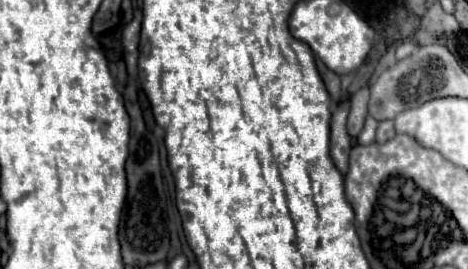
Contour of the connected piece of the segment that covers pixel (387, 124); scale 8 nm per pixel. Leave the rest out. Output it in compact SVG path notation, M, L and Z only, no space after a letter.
M384 120L384 122L380 122L378 132L376 132L376 140L378 140L378 142L386 142L386 140L390 140L390 138L394 138L394 136L396 136L394 122L392 122L392 120Z

